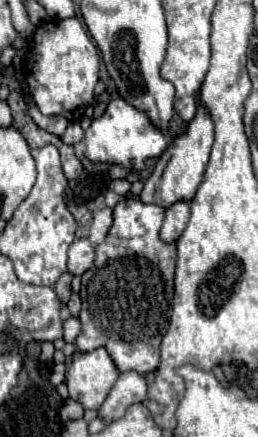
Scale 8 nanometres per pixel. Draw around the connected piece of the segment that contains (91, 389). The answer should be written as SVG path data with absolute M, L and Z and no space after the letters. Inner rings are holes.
M98 347L94 351L88 351L88 353L80 353L74 363L70 365L70 369L66 371L66 385L68 385L68 391L70 391L70 397L78 403L84 405L84 409L98 409L104 399L108 397L110 389L114 387L116 379L118 379L118 369L110 357L110 353L104 349L104 347Z

